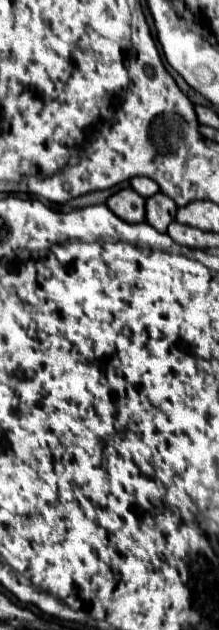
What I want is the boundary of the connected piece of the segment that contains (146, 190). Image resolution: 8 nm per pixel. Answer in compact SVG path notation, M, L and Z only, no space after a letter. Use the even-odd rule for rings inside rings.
M132 177L132 179L130 179L130 185L132 185L132 189L134 189L138 195L142 195L144 199L148 199L148 197L152 197L152 195L156 195L156 193L160 191L158 183L152 181L152 179L148 179L148 177Z

